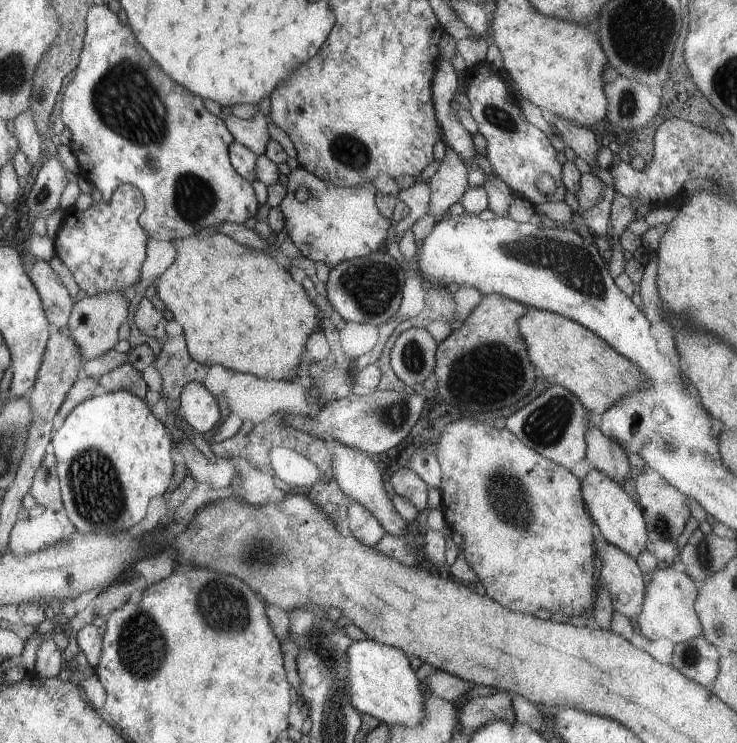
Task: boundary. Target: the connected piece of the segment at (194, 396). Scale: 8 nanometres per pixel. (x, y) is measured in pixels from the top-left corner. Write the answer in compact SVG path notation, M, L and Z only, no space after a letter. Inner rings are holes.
M190 382L184 386L180 404L180 413L200 435L213 429L220 420L216 398L200 382Z

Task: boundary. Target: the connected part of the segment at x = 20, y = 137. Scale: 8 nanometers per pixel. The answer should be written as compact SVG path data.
M30 107L22 114L14 118L14 135L20 144L20 150L26 156L28 164L34 166L44 151L44 138L38 133L37 126L34 122L34 114Z

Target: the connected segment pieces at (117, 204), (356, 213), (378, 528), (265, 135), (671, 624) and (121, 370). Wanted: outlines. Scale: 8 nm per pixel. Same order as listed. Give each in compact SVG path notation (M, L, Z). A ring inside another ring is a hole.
M117 186L108 202L93 202L85 211L69 208L63 216L55 242L55 256L70 270L81 290L95 296L102 292L134 289L146 260L148 236L138 223L144 212L142 192L134 186Z
M302 167L288 175L288 193L280 209L285 217L284 234L289 237L305 258L322 261L330 268L340 262L368 256L381 251L393 220L388 220L376 206L376 188L372 183L338 187L317 178ZM305 186L310 191L306 202L296 200L296 191Z
M354 501L348 508L347 518L350 519L350 534L356 540L366 544L366 546L375 547L385 536L386 532L382 524L370 513L370 510Z
M255 105L254 108L256 108L256 112L254 112L252 120L240 120L232 114L221 117L235 142L246 146L256 156L262 156L266 151L266 142L271 138L268 132L269 119L259 111L258 105Z
M672 565L657 568L648 575L642 612L638 614L638 626L642 636L650 641L668 638L672 643L682 643L703 634L702 622L694 608L699 585L688 574L678 572Z
M131 363L120 364L117 368L106 372L99 380L100 386L108 392L126 390L134 392L140 398L146 398L148 384L144 373L140 373Z

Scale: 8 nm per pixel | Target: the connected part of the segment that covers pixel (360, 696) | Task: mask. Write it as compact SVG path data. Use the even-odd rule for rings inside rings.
M374 640L353 641L348 650L348 690L350 702L362 714L368 714L388 725L416 726L424 718L424 702L427 690L416 676L416 671L410 666L408 656L386 644L378 644Z

